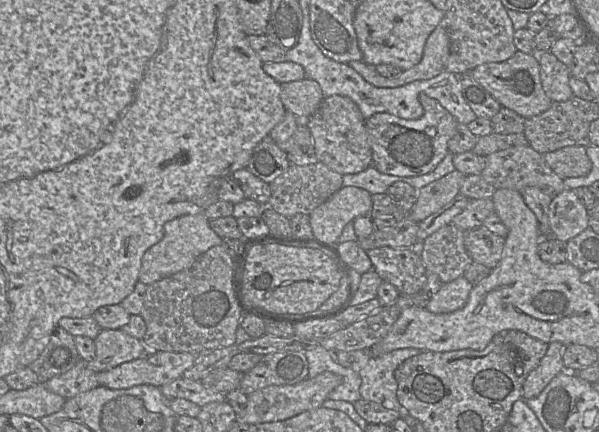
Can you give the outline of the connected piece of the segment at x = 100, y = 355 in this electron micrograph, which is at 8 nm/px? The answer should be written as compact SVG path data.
M101 329L94 341L96 355L93 360L85 362L94 372L112 369L149 352L143 340L140 341L121 329Z

